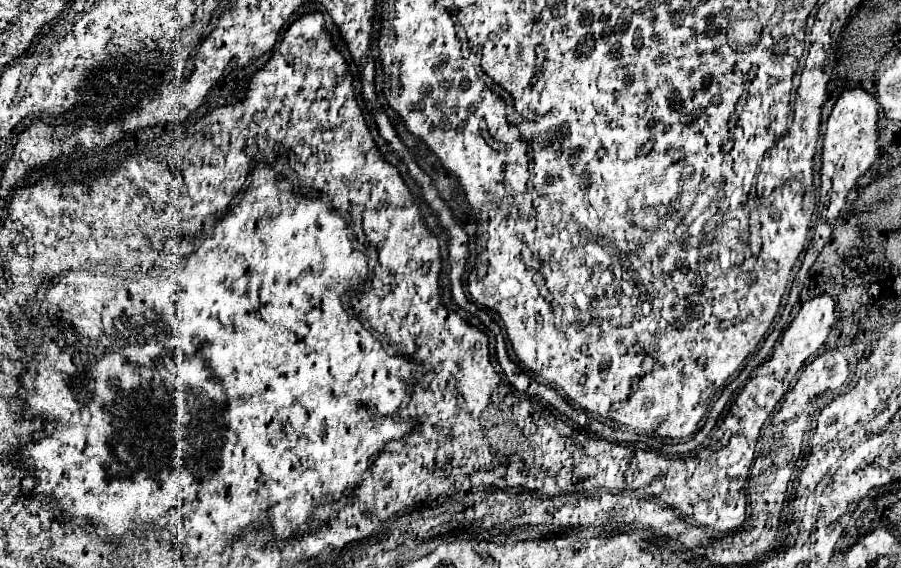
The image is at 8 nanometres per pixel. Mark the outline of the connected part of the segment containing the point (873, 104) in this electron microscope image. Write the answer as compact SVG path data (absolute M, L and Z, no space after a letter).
M847 89L839 95L829 119L821 147L821 215L841 213L845 199L871 163L877 159L879 131L877 131L877 101L863 89Z

